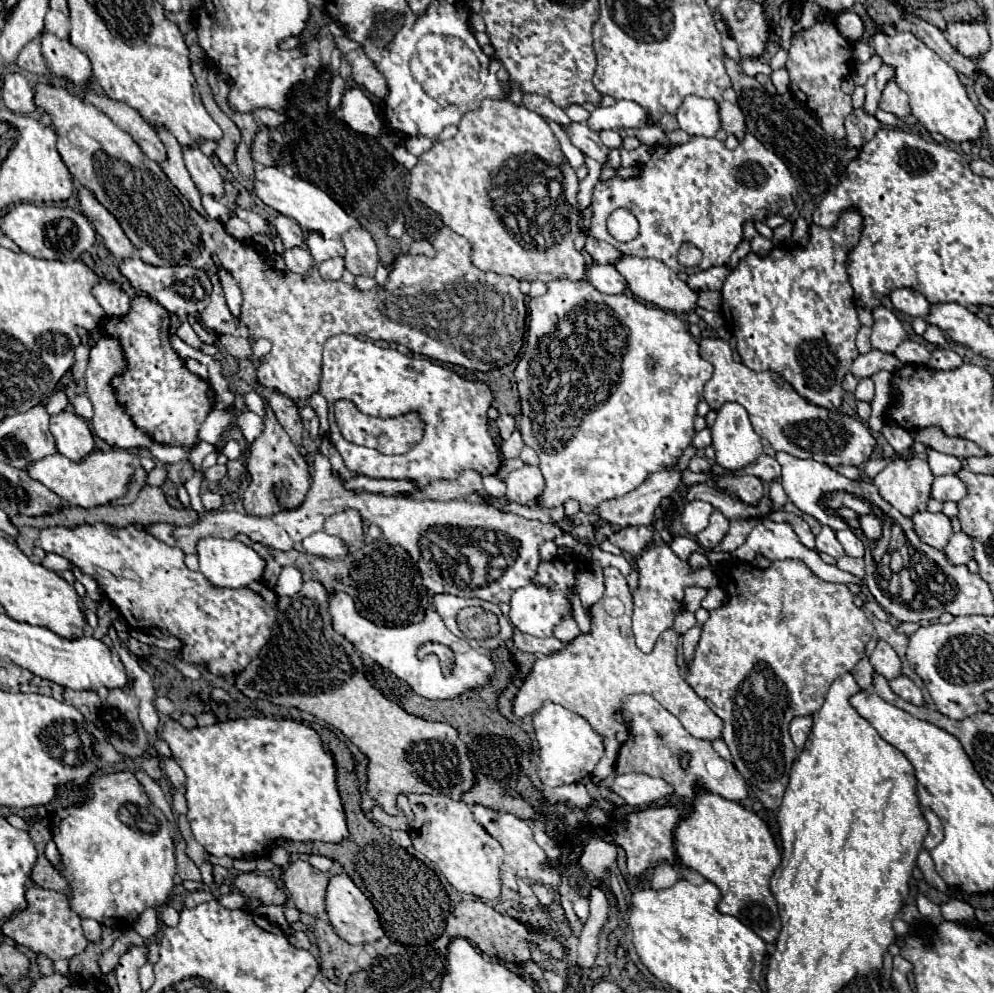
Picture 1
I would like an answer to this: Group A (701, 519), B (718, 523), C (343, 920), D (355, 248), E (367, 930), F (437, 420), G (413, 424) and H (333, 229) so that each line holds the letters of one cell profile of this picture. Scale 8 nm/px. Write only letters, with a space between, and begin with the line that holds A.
A
B
C E
D
F
G
H

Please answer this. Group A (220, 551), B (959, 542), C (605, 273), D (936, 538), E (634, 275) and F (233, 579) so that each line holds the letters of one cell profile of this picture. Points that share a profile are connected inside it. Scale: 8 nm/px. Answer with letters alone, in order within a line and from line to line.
A F
B
C
D
E

